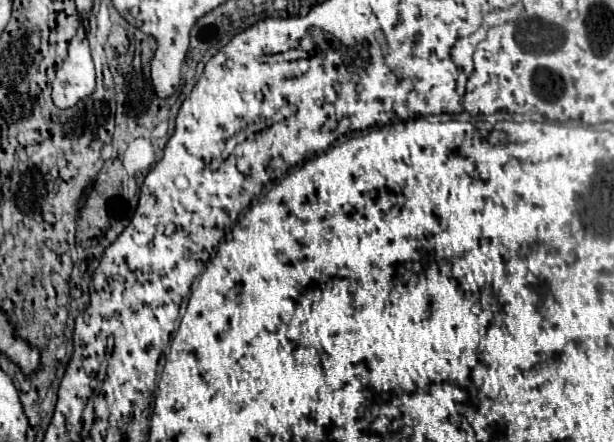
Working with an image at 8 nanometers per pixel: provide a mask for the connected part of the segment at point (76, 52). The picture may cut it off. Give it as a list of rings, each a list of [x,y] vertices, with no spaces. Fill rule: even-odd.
[[[79,27],[77,35],[71,39],[69,55],[59,67],[51,87],[53,87],[53,103],[59,109],[69,109],[93,93],[95,67],[91,61],[85,27]]]

